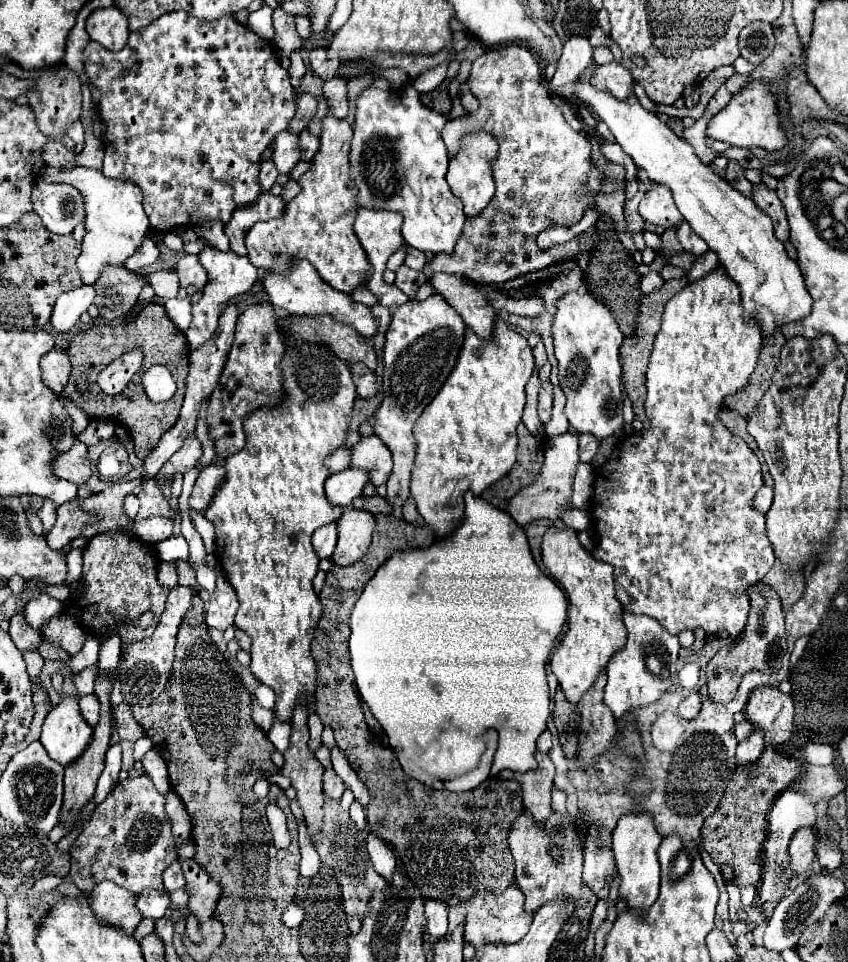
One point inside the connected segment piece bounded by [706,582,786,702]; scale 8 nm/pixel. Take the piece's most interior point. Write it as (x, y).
(763, 643)

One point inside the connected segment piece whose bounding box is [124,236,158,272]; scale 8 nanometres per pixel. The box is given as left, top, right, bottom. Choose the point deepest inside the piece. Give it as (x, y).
(146, 254)

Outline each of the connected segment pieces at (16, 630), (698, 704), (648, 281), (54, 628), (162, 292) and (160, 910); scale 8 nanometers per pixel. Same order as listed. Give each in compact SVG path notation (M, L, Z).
M18 612L16 616L10 618L10 630L8 634L12 636L12 640L16 642L16 646L20 650L28 650L28 648L38 648L40 646L40 632L32 630L30 626L26 626L24 622L24 612Z
M690 692L680 704L680 716L684 720L694 720L694 716L698 716L700 710L702 710L702 698L698 692Z
M648 272L646 276L642 276L640 288L642 288L642 292L646 294L646 292L654 292L654 290L658 290L662 284L664 284L664 280L660 278L658 272Z
M58 614L44 624L42 636L52 644L60 644L60 648L64 648L68 654L76 654L86 640L84 630L72 620L68 620L64 614Z
M174 270L152 272L152 274L146 276L146 280L148 280L150 286L154 288L156 296L160 296L162 300L176 298L176 294L178 294L178 276L176 276Z
M152 888L150 892L138 894L138 910L146 918L152 918L152 920L158 920L158 918L166 916L170 904L172 904L172 900L170 900L170 896L168 896L166 890L160 892L160 890Z

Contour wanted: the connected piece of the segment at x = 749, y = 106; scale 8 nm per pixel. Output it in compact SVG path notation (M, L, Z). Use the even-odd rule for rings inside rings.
M752 82L748 88L740 90L738 94L732 96L730 104L720 110L708 124L708 138L726 142L730 146L742 146L742 148L752 148L760 146L764 150L780 150L786 144L784 132L778 126L778 116L776 116L776 98L774 94L762 84L762 82Z

